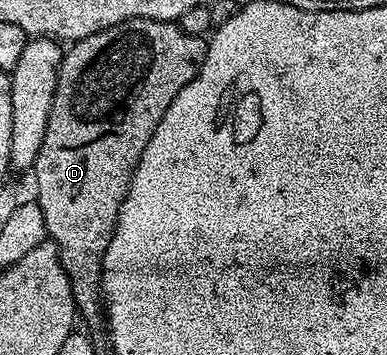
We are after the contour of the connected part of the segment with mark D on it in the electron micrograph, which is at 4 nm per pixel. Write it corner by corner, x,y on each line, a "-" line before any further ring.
135,18
70,43
62,55
55,98
47,118
47,134
43,134
43,146
39,146
31,177
37,183
35,199
43,210
48,239
61,252
63,270
71,282
73,304
77,307
80,319
85,319
84,327
90,333
100,328
102,331
103,328
103,254
107,246
111,246
119,210
127,198
127,190
139,166
139,158
143,150
147,150
147,142
151,142
155,126
163,122
167,106
175,102
175,94
179,94
179,90
183,90
183,86
187,86
187,82
199,74
199,66
203,66
208,49
205,36
187,34
180,23

